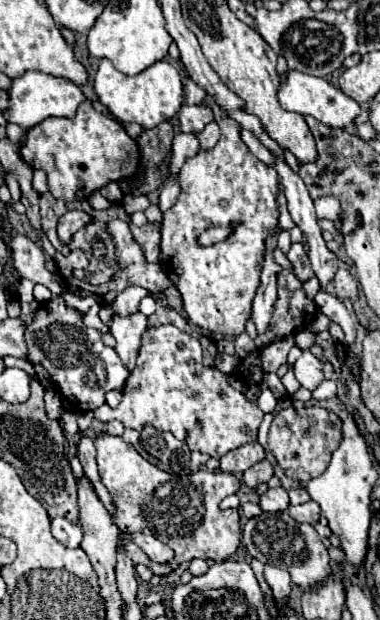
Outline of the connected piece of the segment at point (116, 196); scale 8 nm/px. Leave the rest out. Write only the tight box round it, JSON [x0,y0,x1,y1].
[100,183,122,203]

